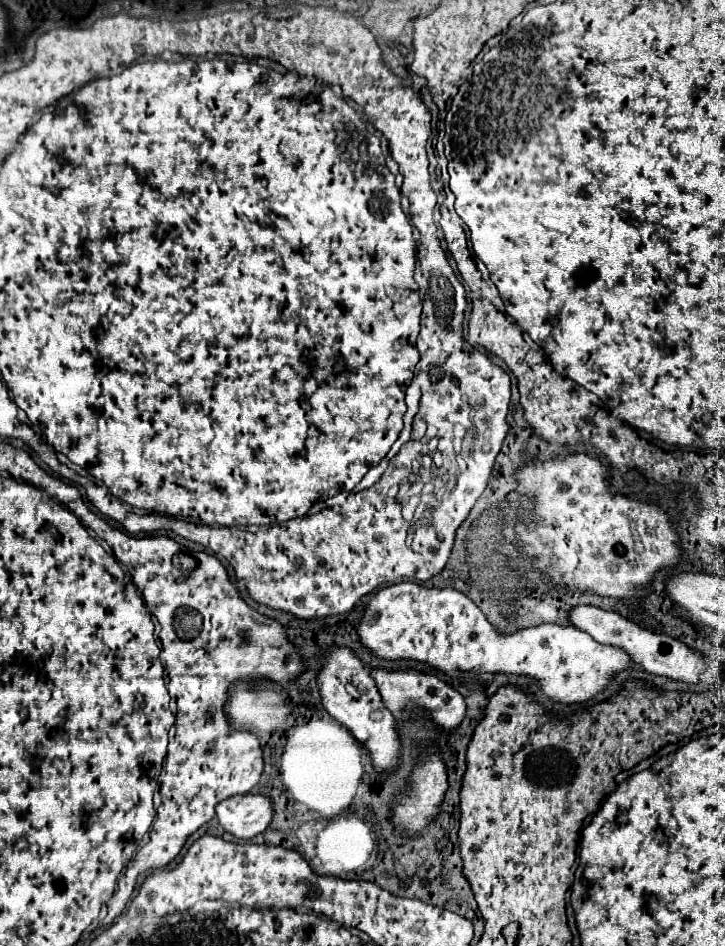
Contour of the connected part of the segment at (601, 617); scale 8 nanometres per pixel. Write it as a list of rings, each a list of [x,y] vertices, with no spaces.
[[[576,606],[570,612],[570,622],[572,622],[572,626],[588,632],[596,642],[612,644],[612,646],[626,650],[630,654],[630,658],[650,674],[666,676],[666,678],[688,682],[688,684],[698,684],[702,672],[706,670],[702,652],[692,650],[684,642],[678,642],[666,634],[656,634],[656,632],[644,630],[638,624],[626,620],[624,616],[620,616],[616,612],[606,612],[606,610],[594,608],[594,606]]]

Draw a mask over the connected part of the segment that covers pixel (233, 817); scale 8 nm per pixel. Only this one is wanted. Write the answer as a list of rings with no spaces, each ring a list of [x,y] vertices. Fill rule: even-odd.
[[[262,794],[232,796],[218,804],[216,816],[226,832],[240,840],[250,840],[270,826],[274,806],[272,800]]]

